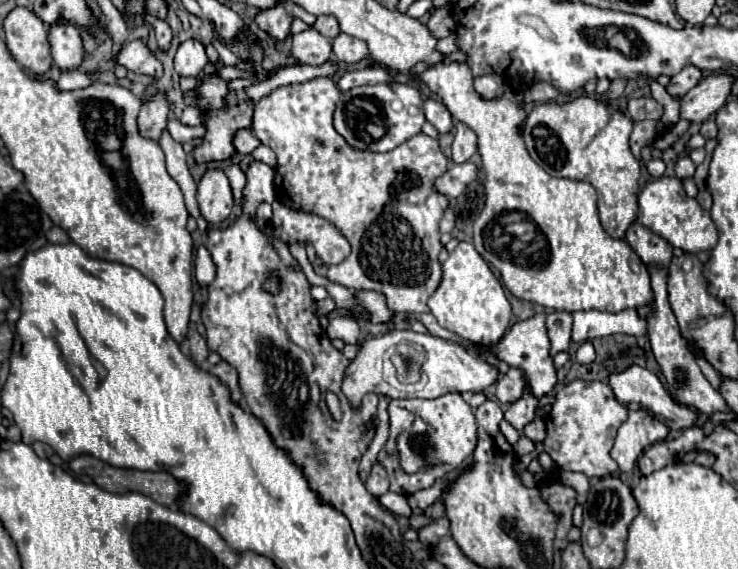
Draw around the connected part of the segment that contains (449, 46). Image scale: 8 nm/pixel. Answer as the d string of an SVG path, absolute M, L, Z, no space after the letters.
M451 34L451 36L447 36L447 38L441 38L439 42L437 42L437 52L441 52L441 54L451 54L451 52L455 52L457 50L457 44L455 44L455 34Z

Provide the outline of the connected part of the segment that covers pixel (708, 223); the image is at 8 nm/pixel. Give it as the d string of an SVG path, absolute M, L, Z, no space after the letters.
M661 176L657 180L647 182L637 192L637 206L639 206L639 218L645 228L665 238L673 248L681 248L683 252L701 252L711 250L717 240L715 224L707 210L703 210L695 198L689 198L683 190L683 184L679 178L673 176Z

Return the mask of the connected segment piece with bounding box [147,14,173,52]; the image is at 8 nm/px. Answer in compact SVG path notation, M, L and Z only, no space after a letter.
M147 14L147 22L153 26L153 30L155 30L155 34L157 34L159 50L161 50L161 52L167 52L169 46L171 46L171 38L173 38L169 24L163 22L163 20L157 20L157 18L151 16L151 14Z

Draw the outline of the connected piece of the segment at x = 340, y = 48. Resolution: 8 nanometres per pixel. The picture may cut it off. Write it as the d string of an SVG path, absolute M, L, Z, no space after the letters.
M339 34L333 40L333 54L341 62L357 64L357 62L361 62L361 60L365 60L369 56L369 50L367 50L367 42L359 40L359 38L353 38L349 34Z

